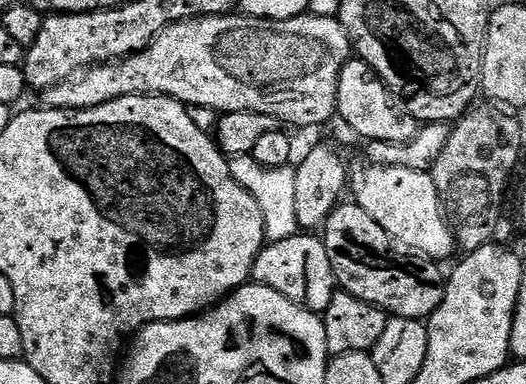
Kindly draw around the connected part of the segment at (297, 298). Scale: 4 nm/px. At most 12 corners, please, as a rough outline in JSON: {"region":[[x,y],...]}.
{"region":[[270,242],[252,278],[325,315],[336,292],[326,243]]}

